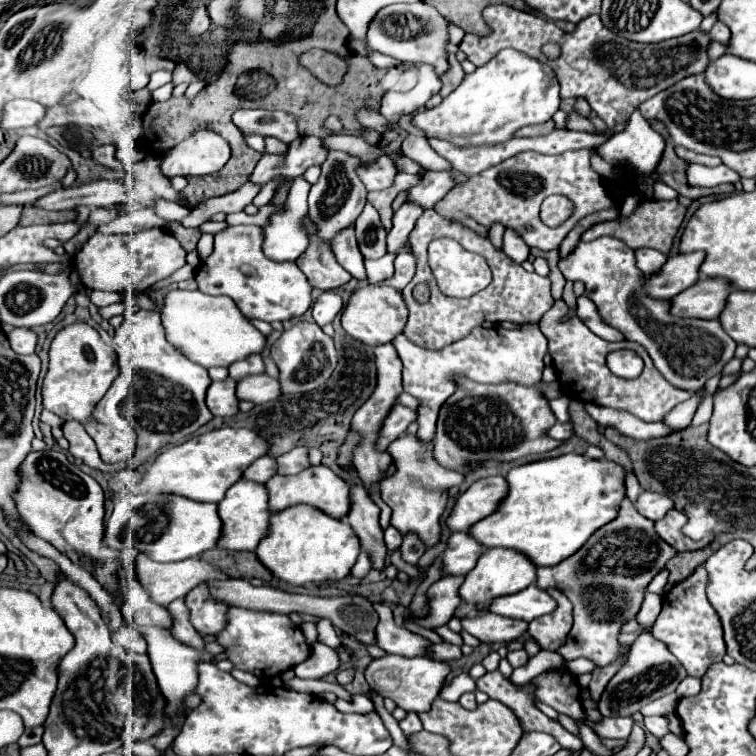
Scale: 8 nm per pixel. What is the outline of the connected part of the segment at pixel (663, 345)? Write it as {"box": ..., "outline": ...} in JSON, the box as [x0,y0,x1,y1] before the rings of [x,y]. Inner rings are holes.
{"box":[557,236,737,392],"outline":[[[601,236],[593,242],[579,240],[575,250],[561,258],[557,266],[565,278],[581,280],[587,286],[587,298],[593,300],[603,320],[621,330],[627,340],[639,342],[663,378],[677,388],[697,392],[733,358],[737,344],[727,336],[719,320],[673,316],[669,312],[671,300],[657,300],[647,294],[645,276],[635,264],[635,252],[623,240],[611,236]]]}

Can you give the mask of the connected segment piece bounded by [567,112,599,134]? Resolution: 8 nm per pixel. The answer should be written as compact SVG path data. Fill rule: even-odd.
M571 112L569 114L569 122L567 122L567 128L571 128L571 130L583 130L583 132L597 132L599 134L599 130L587 120L587 118L583 118L583 116L579 116L577 112Z

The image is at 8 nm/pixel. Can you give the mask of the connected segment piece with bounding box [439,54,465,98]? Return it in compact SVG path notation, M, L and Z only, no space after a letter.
M449 54L449 64L451 64L449 72L445 72L445 74L441 76L443 88L441 88L441 92L439 92L439 94L441 94L443 98L447 98L447 96L451 94L451 90L455 90L455 88L463 82L463 78L465 78L465 72L463 72L463 68L461 68L459 60L455 58L455 54Z

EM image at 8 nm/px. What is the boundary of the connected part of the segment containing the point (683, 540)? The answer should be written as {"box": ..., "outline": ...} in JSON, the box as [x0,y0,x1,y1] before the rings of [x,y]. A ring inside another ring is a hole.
{"box":[655,508,715,552],"outline":[[[673,508],[671,512],[667,512],[667,516],[665,516],[663,520],[657,520],[657,522],[655,522],[655,530],[659,532],[659,536],[661,536],[663,540],[667,540],[667,542],[669,542],[673,548],[677,548],[679,552],[683,552],[683,550],[701,550],[701,548],[705,548],[707,544],[713,542],[715,536],[707,536],[707,538],[703,538],[703,540],[699,540],[699,542],[687,538],[687,536],[681,532],[681,528],[685,526],[685,522],[687,522],[687,516],[685,516],[683,512],[679,512],[679,510]]]}

